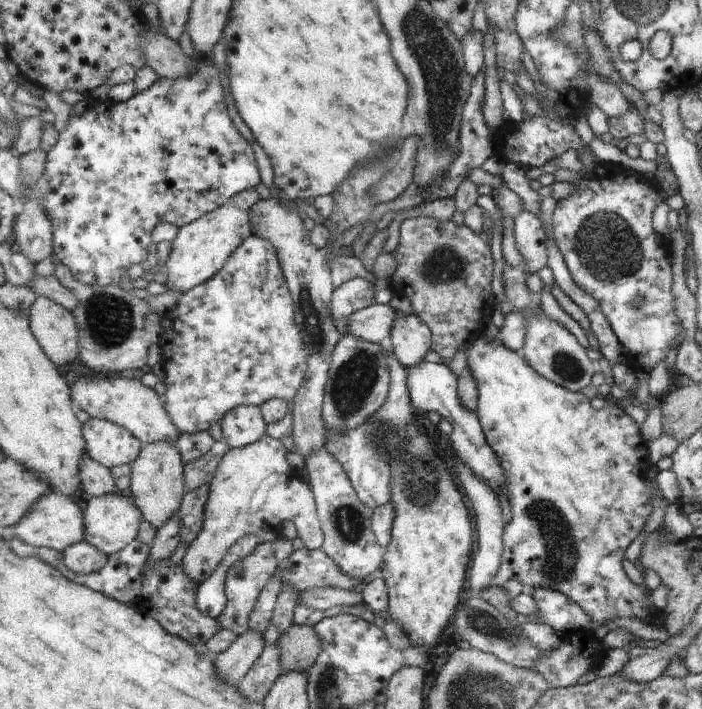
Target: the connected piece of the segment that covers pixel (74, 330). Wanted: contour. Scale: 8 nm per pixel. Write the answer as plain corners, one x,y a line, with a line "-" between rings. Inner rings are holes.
39,296
37,302
30,308
29,318
32,320
33,334
40,342
41,348
52,359
55,366
65,366
81,356
80,327
76,315
68,308
57,304
47,296

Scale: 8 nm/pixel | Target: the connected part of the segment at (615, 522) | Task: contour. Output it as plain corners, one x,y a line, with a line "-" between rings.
479,336
471,342
469,348
469,368
479,385
479,398
477,414
479,415
481,426
484,427
484,433
488,439
489,446
496,451
497,458
504,467
505,474
508,475
509,486
507,486
507,496
509,496
510,510
512,511
512,520
506,526
504,532
504,557
501,562
501,568
497,576
493,578
493,586
505,586
509,580
518,580
524,586
524,589
531,588
553,588
569,596
591,616
595,629
609,620
615,618
638,618
639,620
648,620
657,626
661,626
660,615
647,614
647,606
651,608
651,599
647,600
645,588
635,586
627,576
623,568
625,560
625,548
633,542
633,538
639,534
641,526
645,524
645,518
649,516
649,496
645,494
643,478
639,474
647,472
647,448
645,441
640,435
635,422
625,413
623,405
607,405
602,409
596,410
591,406
591,400
581,392
573,392
567,388
559,386
547,378
543,378
529,362
525,362
524,356
517,354
515,350
509,350
507,346
497,336
496,340
488,340
486,336

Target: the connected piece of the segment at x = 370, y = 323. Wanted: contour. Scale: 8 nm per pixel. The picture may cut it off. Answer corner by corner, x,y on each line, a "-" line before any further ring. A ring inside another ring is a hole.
377,303
358,310
353,316
349,316
348,334
357,335
357,338
367,342
386,344
399,316
397,312
390,304

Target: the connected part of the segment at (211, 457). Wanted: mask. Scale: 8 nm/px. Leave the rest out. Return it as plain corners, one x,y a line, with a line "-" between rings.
224,439
215,441
213,448
201,458
185,463
185,480
188,490
195,490
201,485
210,484
215,478
215,472
221,460
231,450
232,446

